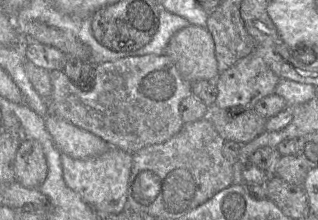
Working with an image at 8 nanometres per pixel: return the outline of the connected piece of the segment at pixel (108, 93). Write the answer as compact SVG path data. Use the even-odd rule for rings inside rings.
M148 54L101 63L95 67L93 83L87 88L73 82L63 70L49 73L52 93L49 99L44 99L48 105L48 115L55 115L100 137L111 147L134 154L143 147L168 141L184 125L180 115L180 103L192 93L191 83L181 76L167 55Z

